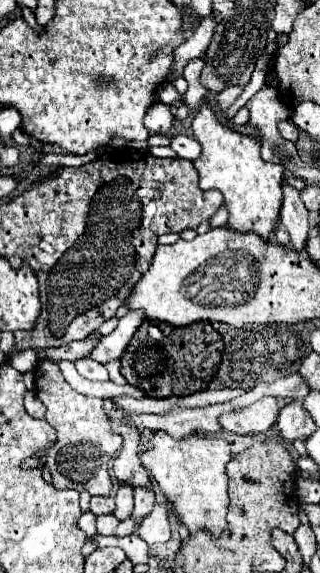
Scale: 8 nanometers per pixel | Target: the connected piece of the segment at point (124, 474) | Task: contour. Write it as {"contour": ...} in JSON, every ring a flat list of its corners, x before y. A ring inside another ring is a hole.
{"contour":[[109,418,109,424,113,426,113,432,123,436,123,448,119,456,113,462,113,474,119,482,129,482,133,486,147,486,151,488,151,480,147,474,147,468,139,460,139,444,141,436,139,430,129,426,125,418]]}

